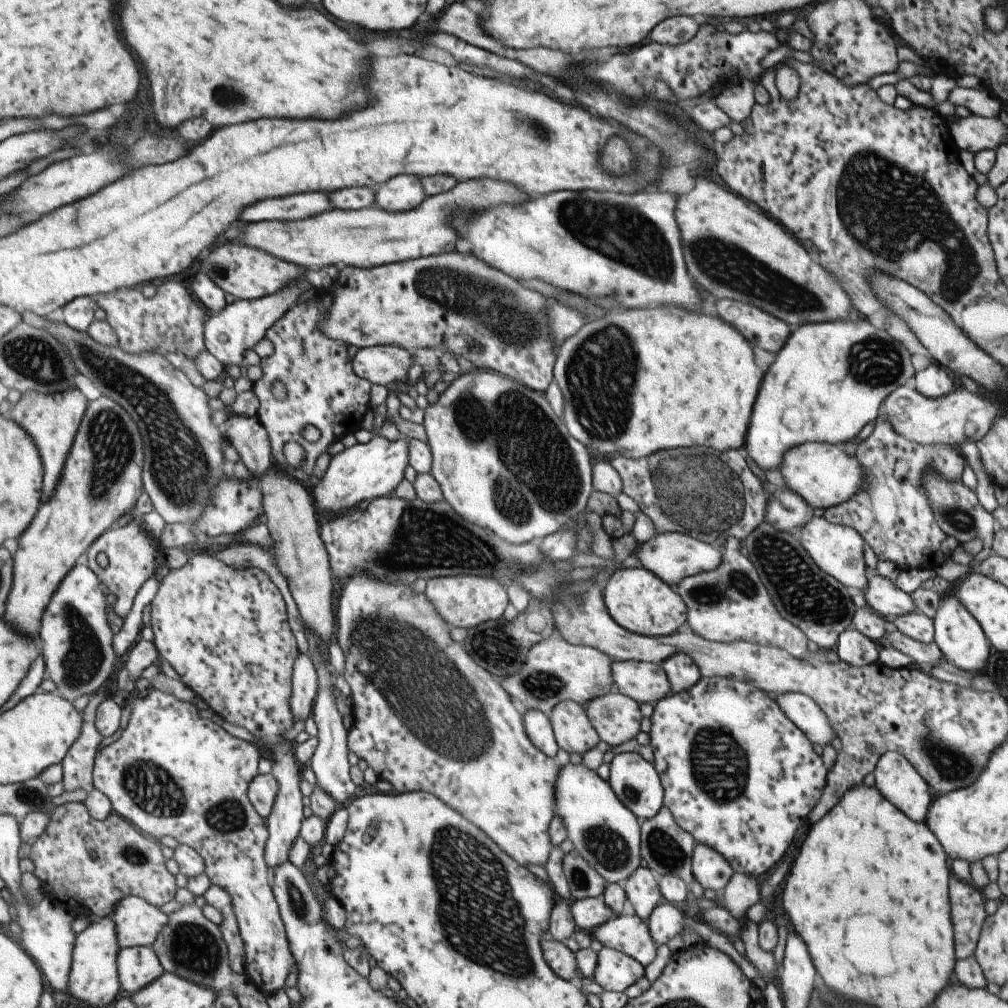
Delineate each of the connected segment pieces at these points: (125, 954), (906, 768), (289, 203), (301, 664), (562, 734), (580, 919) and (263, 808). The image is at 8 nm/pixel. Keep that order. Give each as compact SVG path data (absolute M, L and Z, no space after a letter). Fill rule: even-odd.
M149 946L121 948L117 952L117 976L123 992L134 994L153 983L163 968Z
M891 751L881 754L881 757L873 764L872 773L875 778L874 788L881 794L881 798L885 798L889 804L893 804L893 808L897 808L909 820L924 822L925 813L928 811L934 795L903 756Z
M311 192L299 196L287 196L277 200L261 200L241 212L241 220L255 222L255 220L303 220L309 216L317 216L325 210L330 210L331 204L327 194Z
M298 654L292 665L290 677L289 712L293 722L305 722L311 714L315 696L317 696L317 672L308 655Z
M573 701L559 702L551 710L548 720L557 747L567 754L585 754L599 742L583 706Z
M601 897L571 900L569 908L574 924L581 930L595 929L615 917Z
M257 774L250 782L247 788L247 799L251 807L264 820L269 816L275 800L277 780L273 774Z

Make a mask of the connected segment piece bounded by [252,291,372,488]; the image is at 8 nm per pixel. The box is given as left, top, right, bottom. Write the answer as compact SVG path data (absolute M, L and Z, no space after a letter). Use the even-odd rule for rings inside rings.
M330 291L318 292L315 300L292 306L265 332L265 338L273 346L273 353L259 360L261 378L252 382L252 392L259 402L255 416L267 432L272 462L299 485L305 484L305 488L312 487L313 467L319 454L344 435L353 435L360 430L364 416L370 412L369 393L372 385L353 374L351 357L345 350L345 344L339 340L329 340L317 332L317 322L325 316L329 304ZM271 380L285 386L283 400L273 398ZM307 424L319 432L317 441L306 441L301 435L301 430ZM287 441L297 442L305 450L305 464L301 470L287 466L283 458L283 444L287 444Z

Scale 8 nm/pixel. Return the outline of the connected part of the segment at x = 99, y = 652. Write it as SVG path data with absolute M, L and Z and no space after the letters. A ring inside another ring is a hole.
M79 562L53 592L39 623L38 643L45 663L44 677L71 703L79 696L93 695L119 667L121 657L113 650L113 634L105 612L107 599L101 588L97 576Z

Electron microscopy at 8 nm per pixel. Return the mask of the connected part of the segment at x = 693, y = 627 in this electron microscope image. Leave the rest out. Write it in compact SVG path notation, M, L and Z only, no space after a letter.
M733 538L727 539L722 554L721 566L715 570L685 576L674 587L687 608L686 624L689 629L707 641L745 641L759 646L781 648L797 660L807 657L807 638L777 614L763 584L757 578L755 568L745 556L739 554L739 542Z

